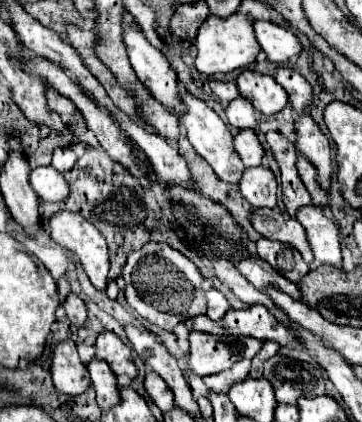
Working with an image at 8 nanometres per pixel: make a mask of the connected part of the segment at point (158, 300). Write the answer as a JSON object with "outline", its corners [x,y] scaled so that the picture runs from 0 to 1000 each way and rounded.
{"outline":[[[403,578],[370,602],[359,602],[337,659],[348,668],[343,697],[354,720],[409,763],[475,782],[492,763],[514,763],[514,754],[569,744],[569,706],[564,706],[564,654],[552,640],[492,592],[459,578]]]}

